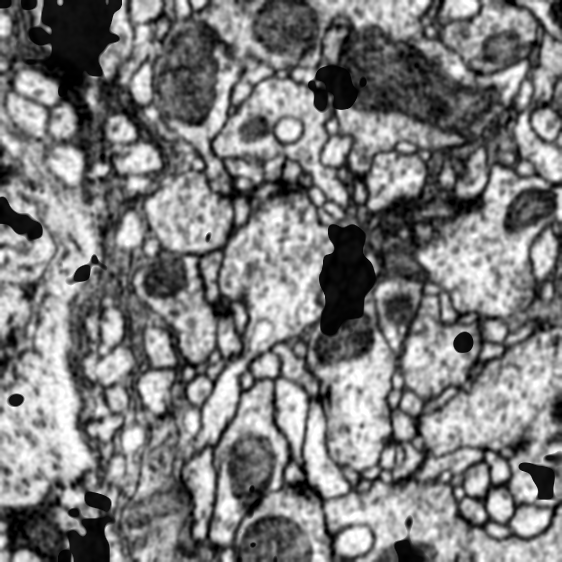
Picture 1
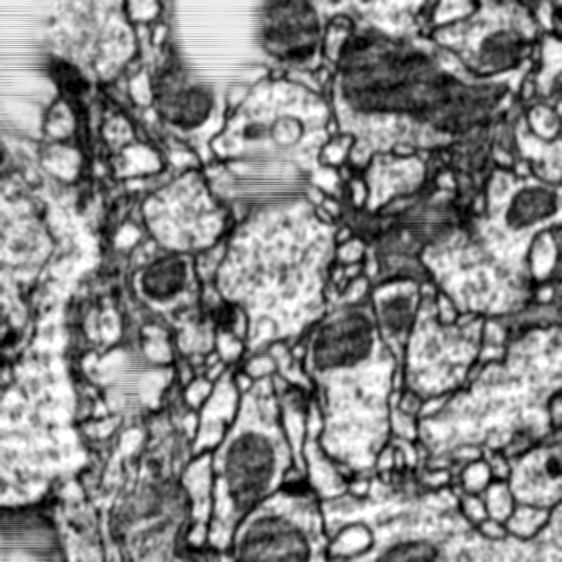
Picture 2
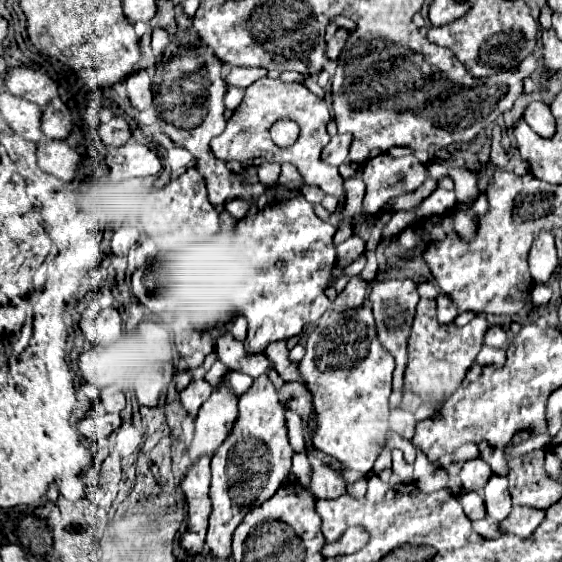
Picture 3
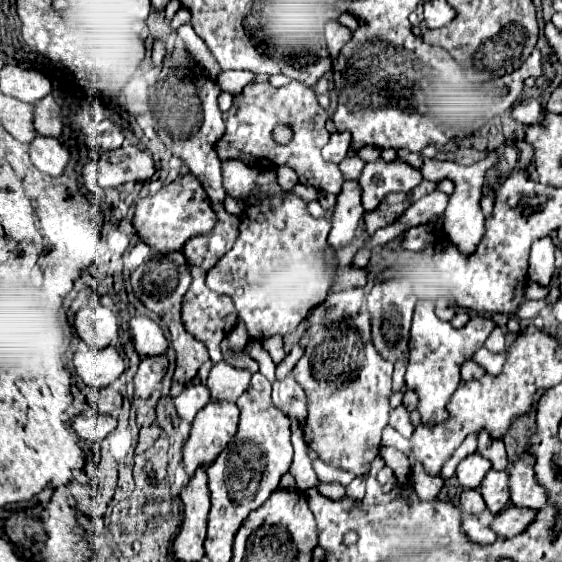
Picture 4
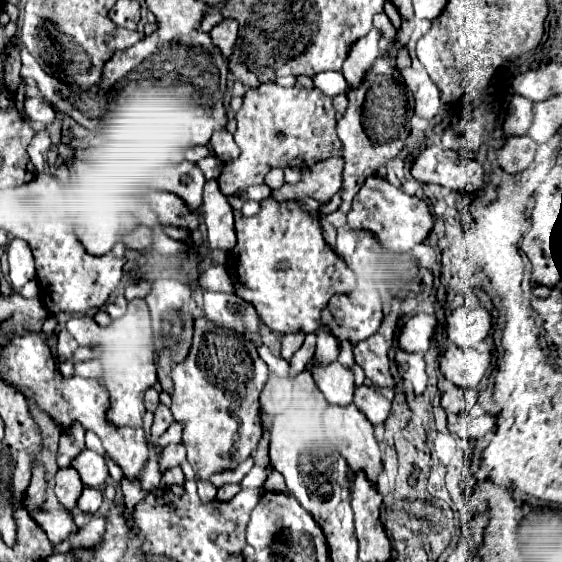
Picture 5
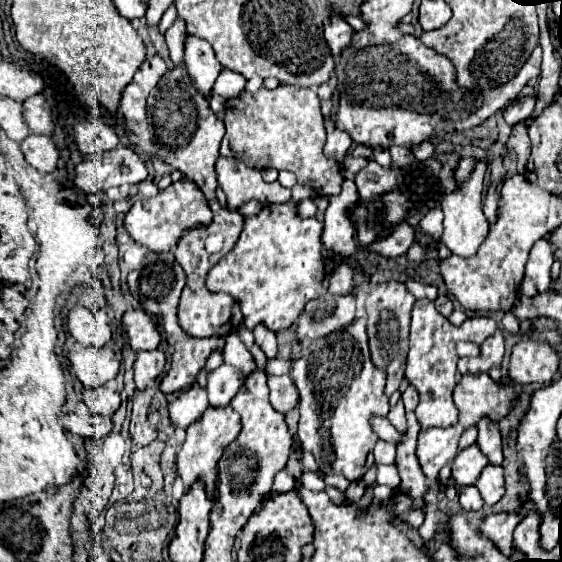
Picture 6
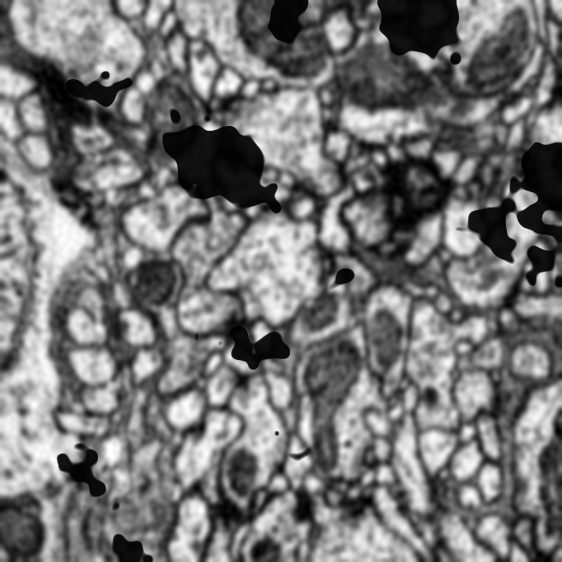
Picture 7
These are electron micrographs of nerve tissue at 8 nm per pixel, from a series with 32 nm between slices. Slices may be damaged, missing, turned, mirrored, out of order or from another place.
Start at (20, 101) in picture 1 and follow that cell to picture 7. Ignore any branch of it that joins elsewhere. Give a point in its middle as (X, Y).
(3, 110)

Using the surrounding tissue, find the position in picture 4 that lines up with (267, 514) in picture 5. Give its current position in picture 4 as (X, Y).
(294, 514)

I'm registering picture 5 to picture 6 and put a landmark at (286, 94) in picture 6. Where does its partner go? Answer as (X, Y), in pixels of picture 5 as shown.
(275, 94)

